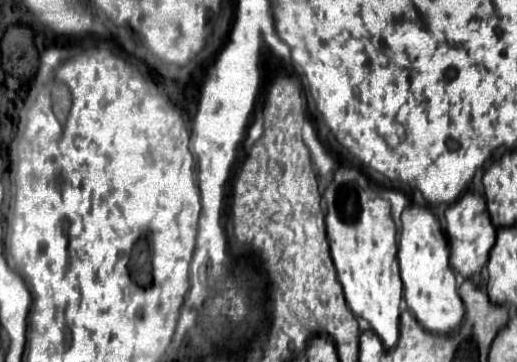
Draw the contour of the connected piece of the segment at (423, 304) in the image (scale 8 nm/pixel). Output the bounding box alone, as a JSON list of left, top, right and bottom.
[399,207,465,335]

